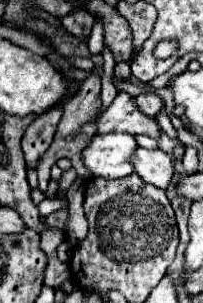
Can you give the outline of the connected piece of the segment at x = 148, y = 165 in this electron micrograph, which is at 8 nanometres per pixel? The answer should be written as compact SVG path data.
M138 148L138 154L134 156L134 168L146 184L152 184L160 190L166 190L176 174L172 158L162 150Z

